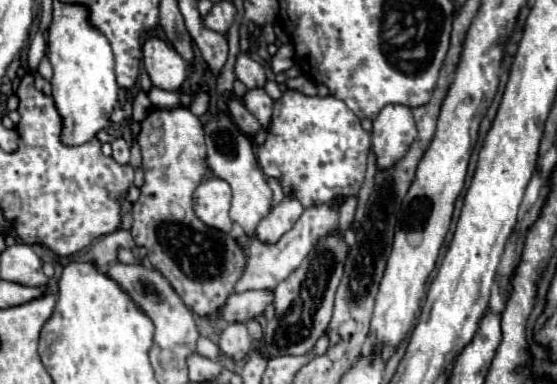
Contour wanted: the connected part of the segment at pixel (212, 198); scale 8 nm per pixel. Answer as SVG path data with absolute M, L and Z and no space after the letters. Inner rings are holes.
M207 178L203 180L193 194L193 212L207 226L229 232L233 222L229 218L231 206L231 188L225 180Z

